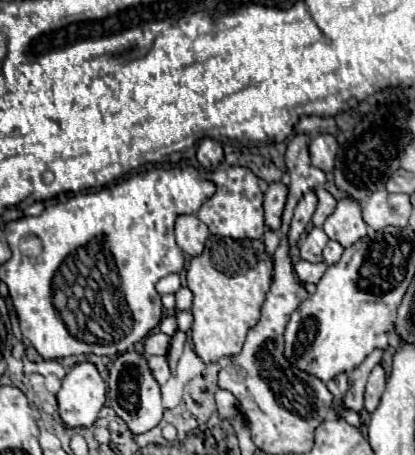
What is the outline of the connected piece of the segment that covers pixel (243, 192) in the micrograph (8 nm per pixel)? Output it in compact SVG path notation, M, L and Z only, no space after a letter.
M224 166L208 176L216 192L210 200L206 200L200 210L198 218L208 226L212 234L218 236L228 236L228 238L250 238L256 240L264 234L264 212L262 212L262 190L260 190L260 178L244 166Z

